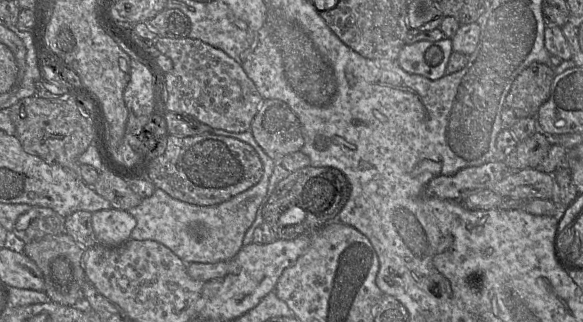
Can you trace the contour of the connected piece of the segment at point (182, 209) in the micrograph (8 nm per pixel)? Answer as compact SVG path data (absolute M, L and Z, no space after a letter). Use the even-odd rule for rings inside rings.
M201 123L199 131L200 133L211 133L235 138L252 146L262 162L263 174L260 181L251 188L215 206L198 206L182 202L172 198L163 190L156 188L150 197L142 199L138 206L127 210L136 220L136 226L131 232L130 239L159 242L169 248L185 264L194 262L215 263L233 259L238 254L243 247L245 233L253 224L257 211L267 194L269 178L275 167L275 161L259 146L250 130L235 133ZM193 222L204 224L206 227L205 237L191 238L189 225Z

